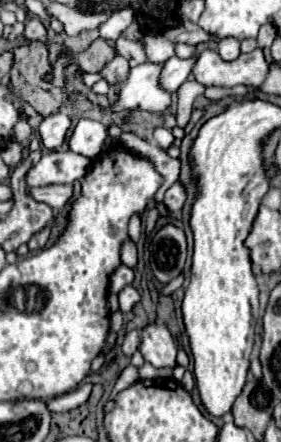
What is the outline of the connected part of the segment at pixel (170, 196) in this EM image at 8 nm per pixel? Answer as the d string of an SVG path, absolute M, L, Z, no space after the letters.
M179 180L165 192L165 198L163 198L163 202L167 204L167 208L171 212L181 210L183 204L185 204L185 200L187 200L187 192L185 192L185 186Z

